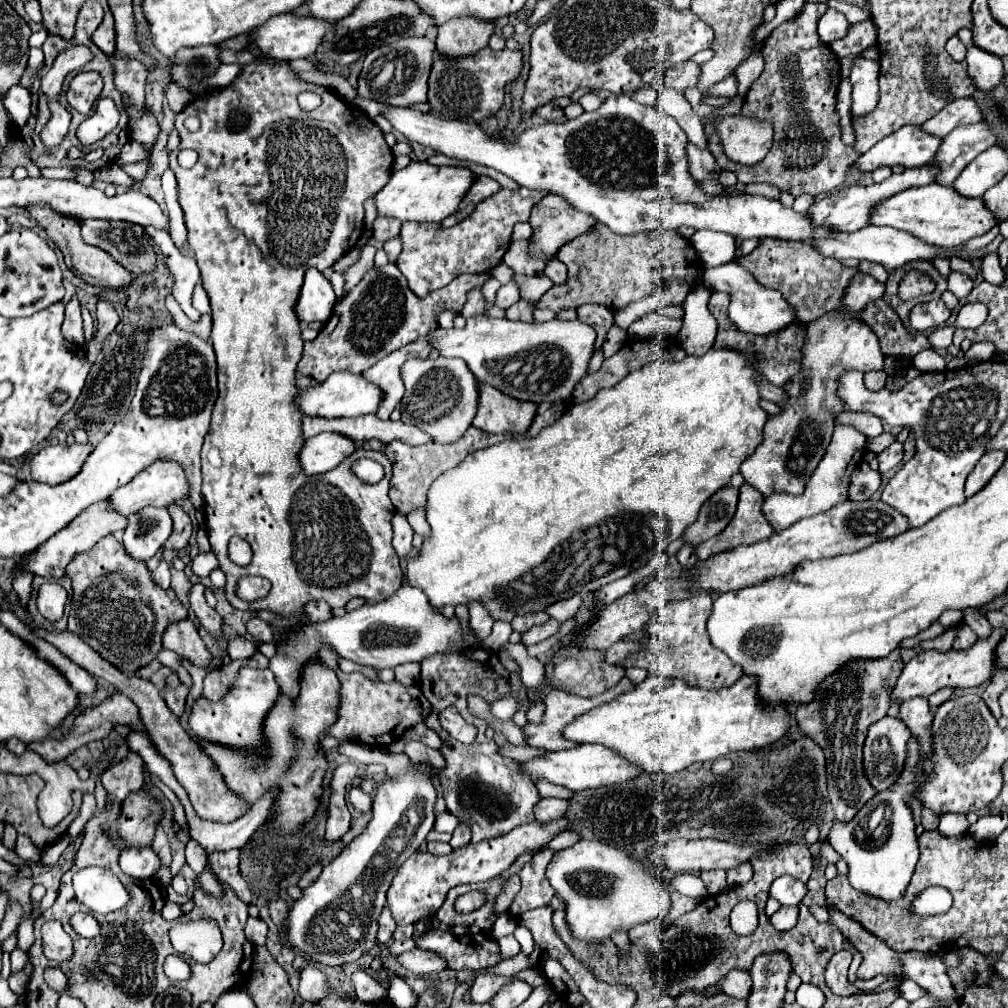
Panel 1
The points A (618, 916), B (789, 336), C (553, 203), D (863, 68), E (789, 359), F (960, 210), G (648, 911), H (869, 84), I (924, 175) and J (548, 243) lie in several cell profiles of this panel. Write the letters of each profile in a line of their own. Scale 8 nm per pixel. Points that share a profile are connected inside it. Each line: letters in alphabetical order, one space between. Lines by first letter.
A G
B E
C J
D H
F
I

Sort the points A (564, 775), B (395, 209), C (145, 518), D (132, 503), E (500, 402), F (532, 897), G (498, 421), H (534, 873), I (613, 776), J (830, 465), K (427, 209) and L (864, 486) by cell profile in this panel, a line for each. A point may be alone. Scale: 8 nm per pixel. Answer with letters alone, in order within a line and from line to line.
A I
B K
C
D
E G
F H
J
L

